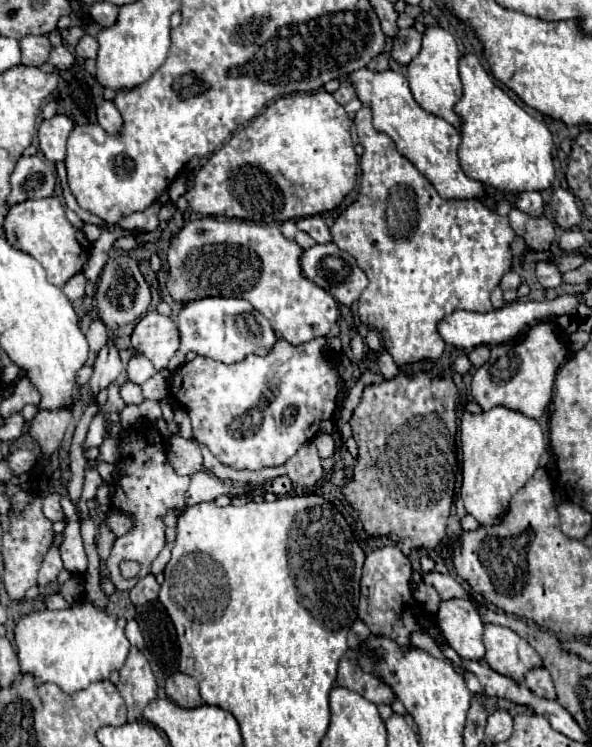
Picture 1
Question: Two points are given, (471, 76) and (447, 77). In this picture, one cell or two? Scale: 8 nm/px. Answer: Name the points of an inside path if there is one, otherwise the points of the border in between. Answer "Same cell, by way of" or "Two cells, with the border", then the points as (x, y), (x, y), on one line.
Two cells, with the border (459, 128), (461, 121), (460, 118), (456, 115), (454, 107), (462, 94), (462, 82), (459, 76), (458, 69), (459, 60), (461, 59), (462, 53)

